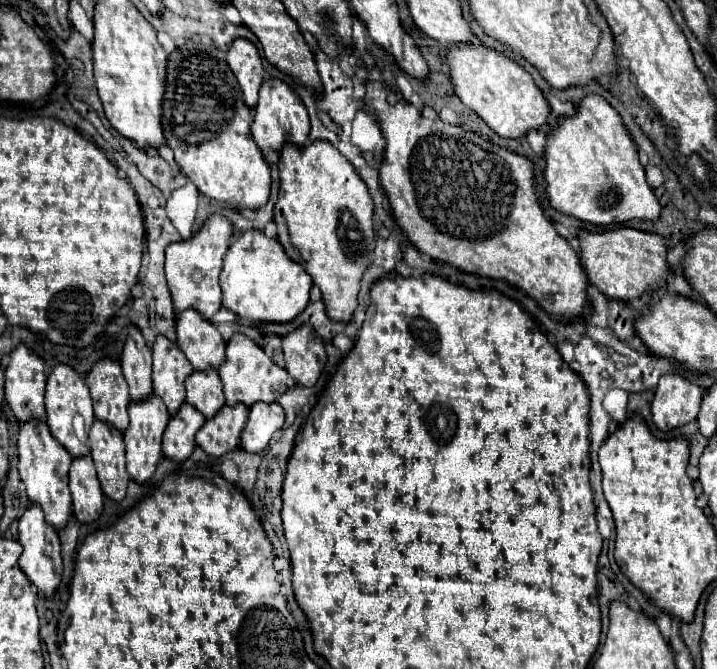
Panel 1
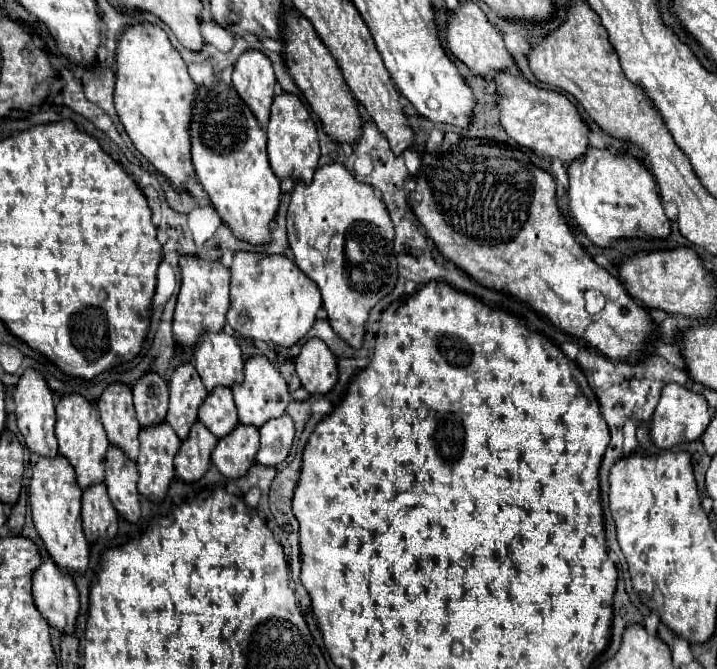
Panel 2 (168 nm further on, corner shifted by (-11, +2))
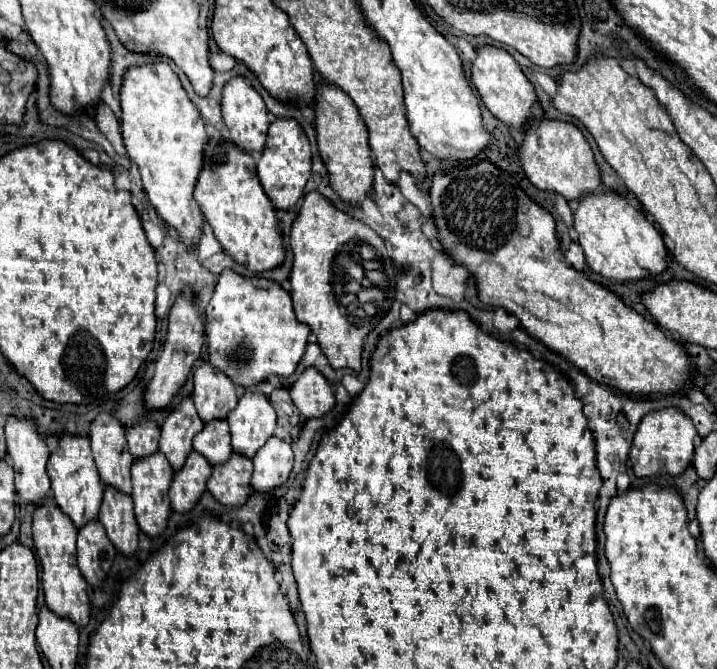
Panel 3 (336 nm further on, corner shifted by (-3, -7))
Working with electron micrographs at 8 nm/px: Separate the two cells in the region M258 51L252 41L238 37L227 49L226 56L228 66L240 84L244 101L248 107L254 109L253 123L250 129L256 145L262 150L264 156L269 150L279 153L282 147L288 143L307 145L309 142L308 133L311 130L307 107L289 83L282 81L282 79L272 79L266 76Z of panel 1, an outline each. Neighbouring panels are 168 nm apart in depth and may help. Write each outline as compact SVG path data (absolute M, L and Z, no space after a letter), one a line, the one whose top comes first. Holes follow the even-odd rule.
M238 37L227 49L226 61L240 84L244 101L252 109L257 105L259 90L266 78L263 62L256 45L244 37Z
M266 76L259 90L259 99L253 112L253 123L250 127L252 137L256 145L264 154L269 150L281 151L282 147L288 143L296 145L307 145L311 130L310 120L308 120L308 110L305 107L300 95L289 83L282 79L272 79Z

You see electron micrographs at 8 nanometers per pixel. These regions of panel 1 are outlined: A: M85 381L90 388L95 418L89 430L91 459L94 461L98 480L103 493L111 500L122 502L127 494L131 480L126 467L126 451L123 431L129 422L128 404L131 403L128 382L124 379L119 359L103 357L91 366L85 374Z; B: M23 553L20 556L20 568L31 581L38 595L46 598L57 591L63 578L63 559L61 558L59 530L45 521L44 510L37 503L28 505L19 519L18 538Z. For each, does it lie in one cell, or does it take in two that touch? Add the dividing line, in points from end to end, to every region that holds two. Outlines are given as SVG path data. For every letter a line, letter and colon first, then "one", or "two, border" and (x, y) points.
A: two, border (95, 418), (100, 418), (113, 424), (122, 432)
B: one

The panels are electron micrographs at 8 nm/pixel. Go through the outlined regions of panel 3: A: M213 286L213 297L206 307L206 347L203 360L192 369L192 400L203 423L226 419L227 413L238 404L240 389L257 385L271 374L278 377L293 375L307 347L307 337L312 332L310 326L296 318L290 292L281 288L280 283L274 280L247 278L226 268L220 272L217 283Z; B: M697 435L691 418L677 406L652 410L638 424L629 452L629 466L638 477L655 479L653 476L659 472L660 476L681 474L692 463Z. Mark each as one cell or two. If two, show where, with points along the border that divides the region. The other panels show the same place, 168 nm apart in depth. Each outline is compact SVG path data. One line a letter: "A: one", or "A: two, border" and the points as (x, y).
A: two, border (204, 356), (214, 367), (224, 373), (240, 388)
B: one

